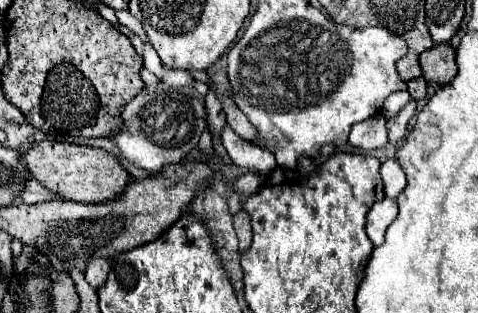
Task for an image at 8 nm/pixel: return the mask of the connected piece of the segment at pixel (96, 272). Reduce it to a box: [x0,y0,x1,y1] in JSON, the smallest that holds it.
[84,259,110,289]

